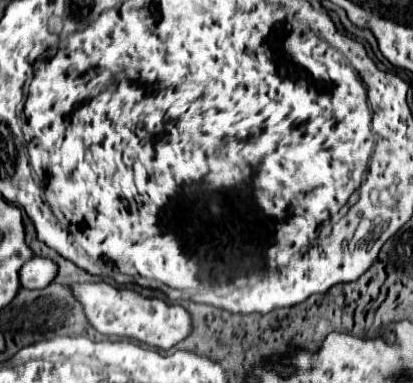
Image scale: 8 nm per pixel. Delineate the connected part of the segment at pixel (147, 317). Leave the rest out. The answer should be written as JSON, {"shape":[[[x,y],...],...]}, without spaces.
{"shape":[[[105,282],[71,286],[75,298],[83,304],[91,326],[105,336],[135,338],[147,346],[169,350],[193,332],[191,314],[181,304],[167,304],[159,298],[145,298],[135,290],[115,288]]]}

